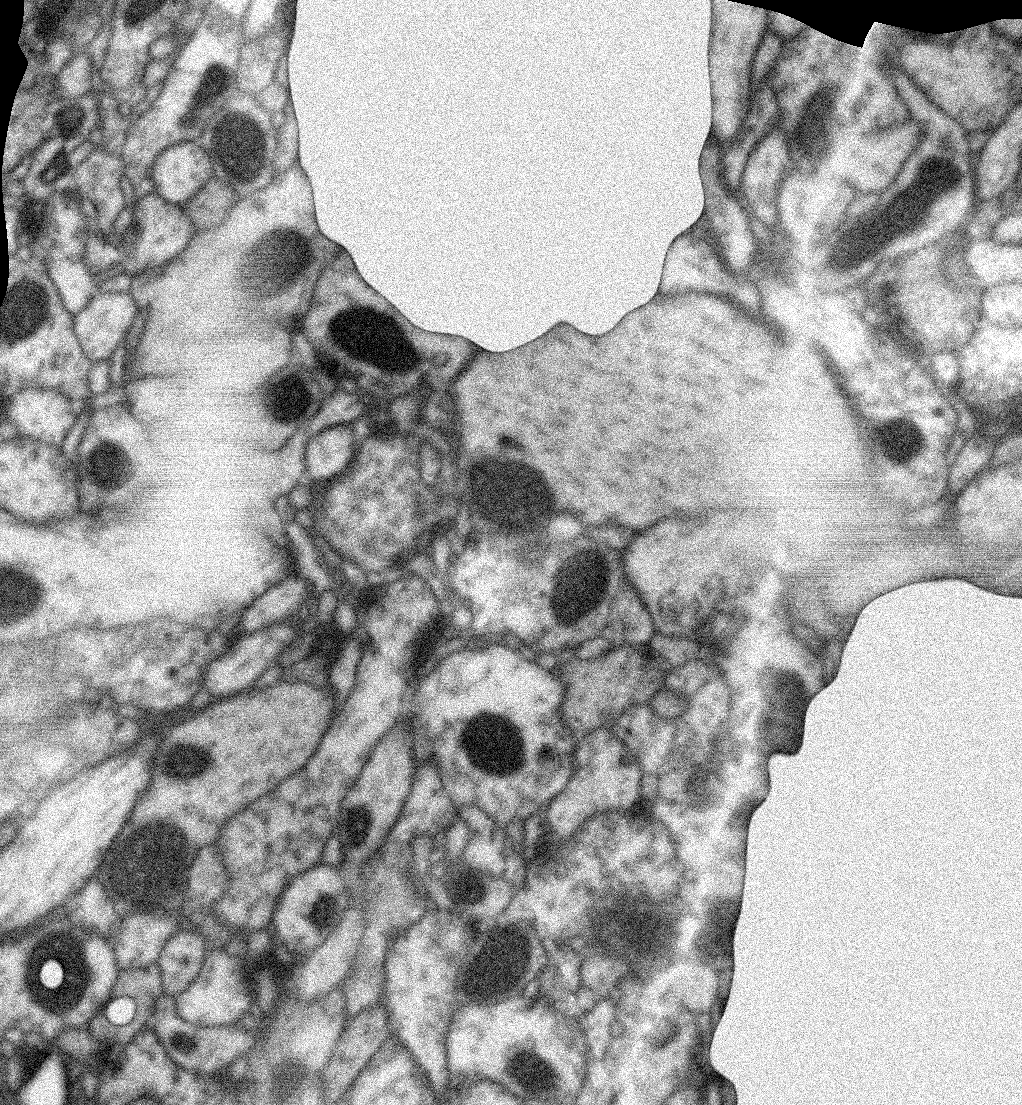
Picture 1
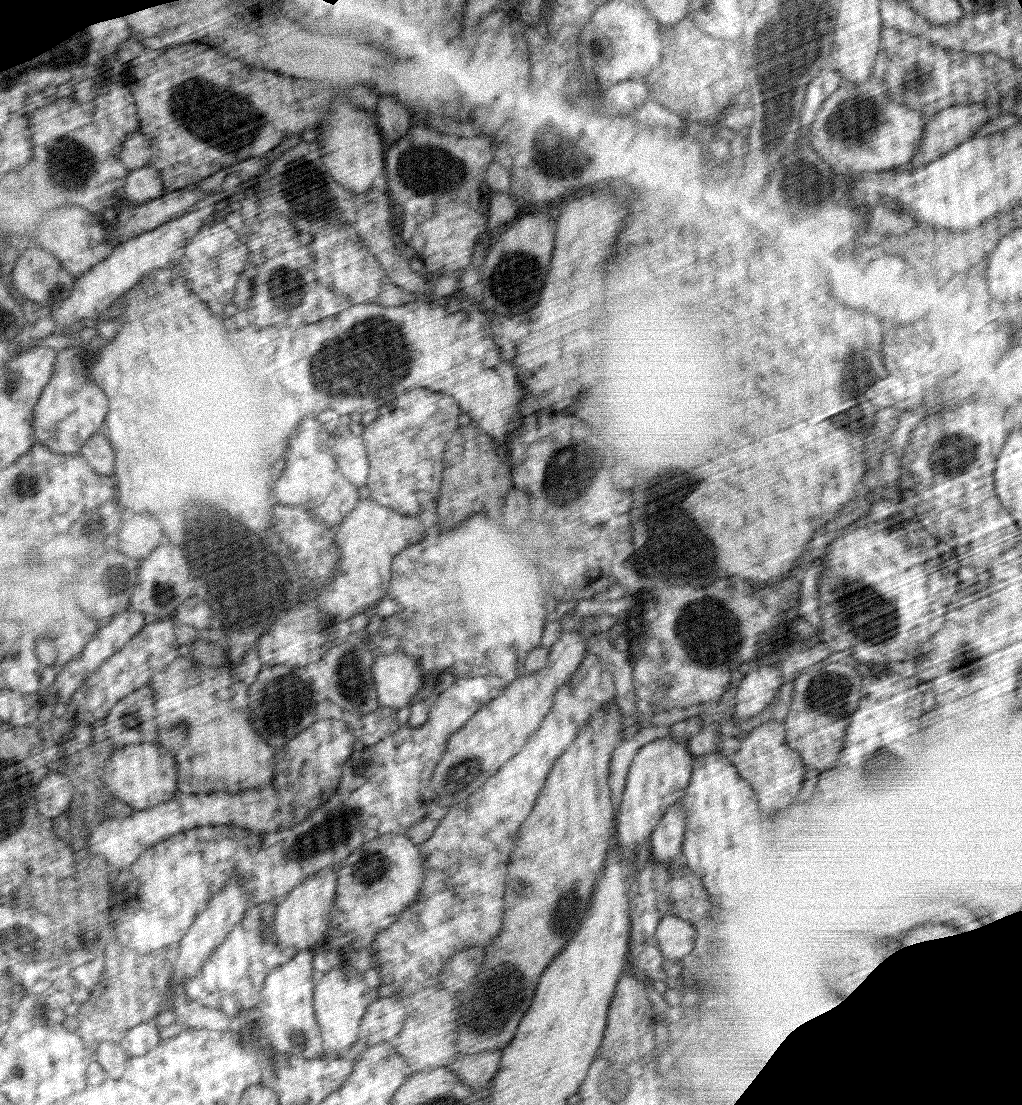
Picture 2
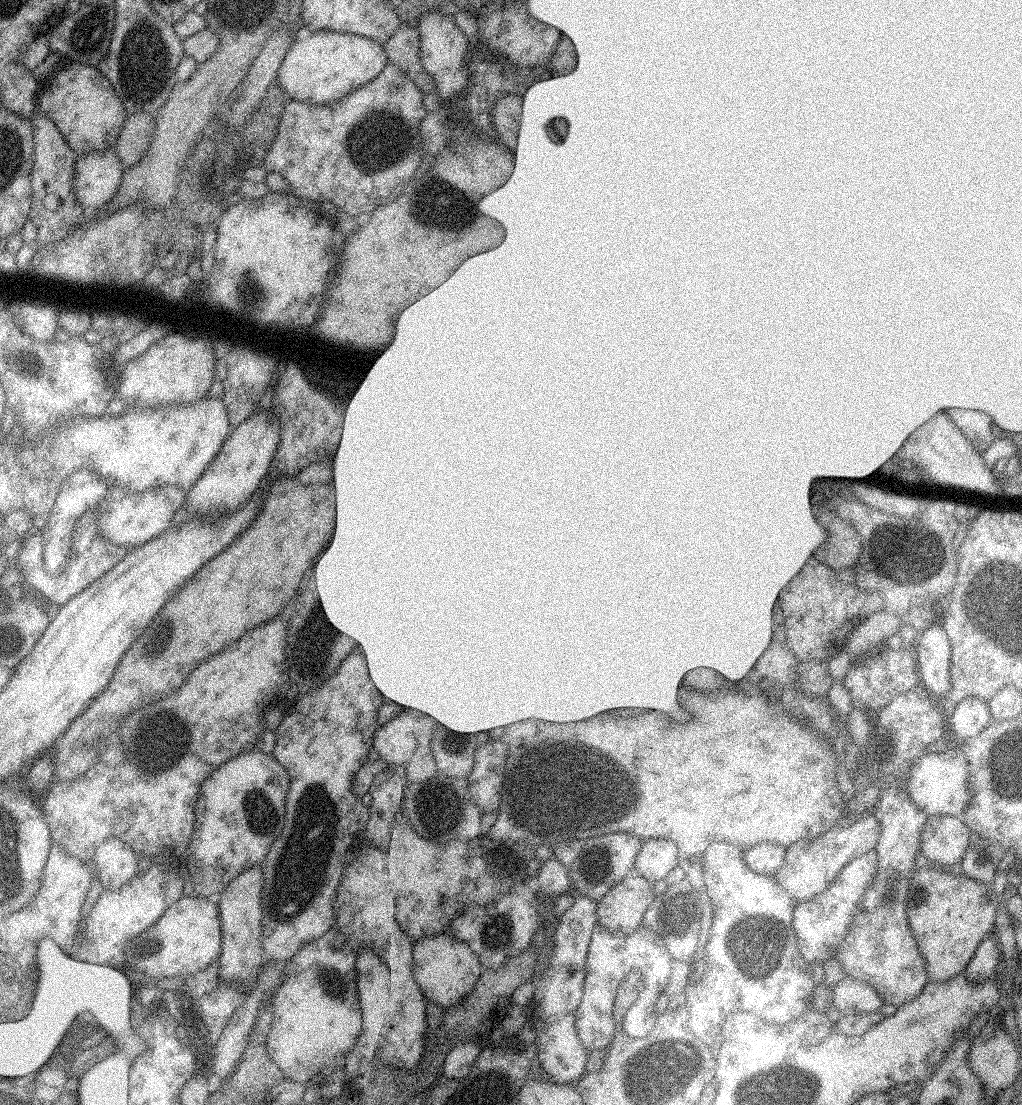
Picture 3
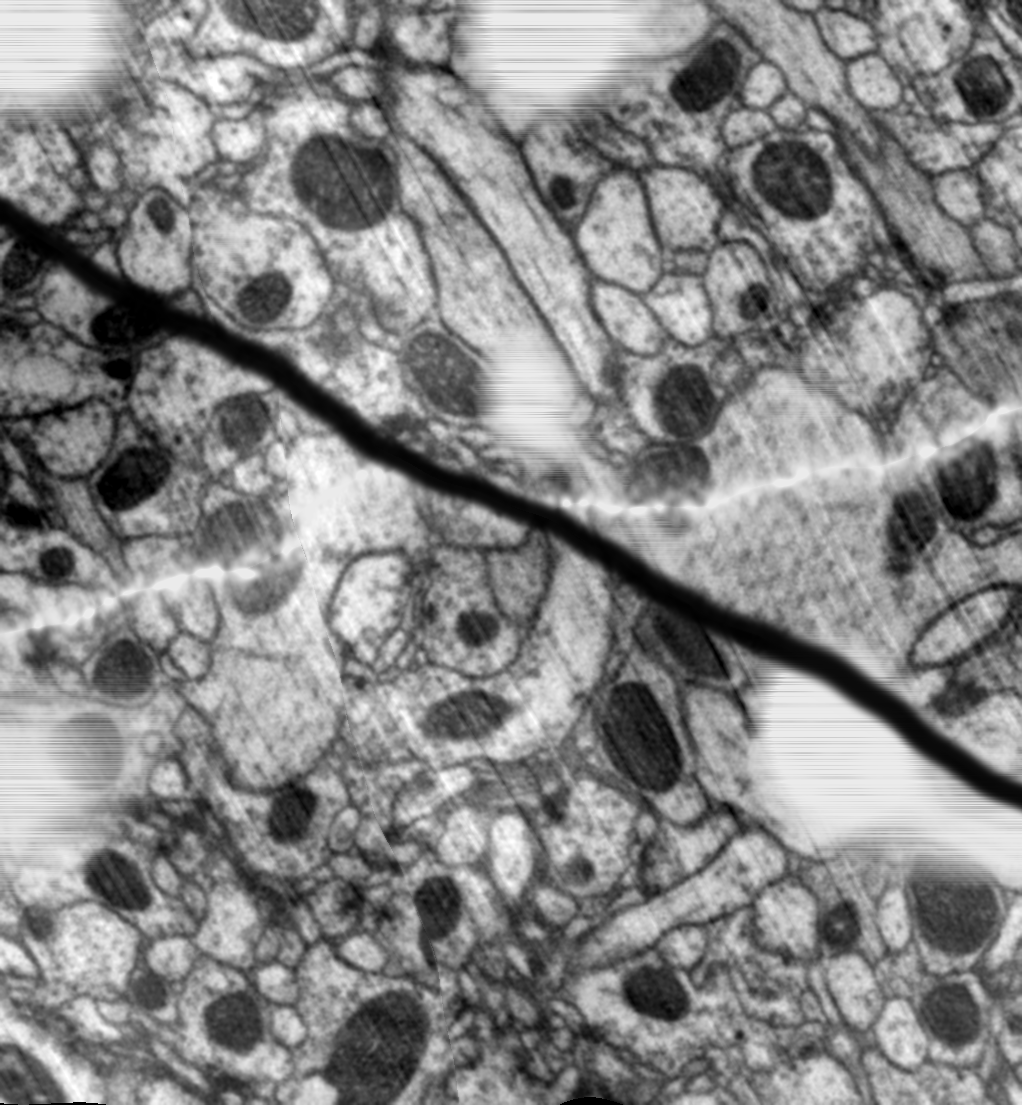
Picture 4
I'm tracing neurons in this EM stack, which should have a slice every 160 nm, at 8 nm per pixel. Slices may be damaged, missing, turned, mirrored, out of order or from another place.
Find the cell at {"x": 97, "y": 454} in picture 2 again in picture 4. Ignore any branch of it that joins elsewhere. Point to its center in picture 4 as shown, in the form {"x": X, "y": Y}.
{"x": 167, "y": 781}

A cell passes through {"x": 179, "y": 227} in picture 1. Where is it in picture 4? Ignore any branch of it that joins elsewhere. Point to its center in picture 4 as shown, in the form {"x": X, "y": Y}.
{"x": 959, "y": 195}

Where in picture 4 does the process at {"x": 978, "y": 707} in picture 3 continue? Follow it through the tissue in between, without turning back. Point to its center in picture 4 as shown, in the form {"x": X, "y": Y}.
{"x": 276, "y": 983}

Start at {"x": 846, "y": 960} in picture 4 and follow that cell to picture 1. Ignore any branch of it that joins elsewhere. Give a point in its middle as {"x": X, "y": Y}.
{"x": 1012, "y": 305}

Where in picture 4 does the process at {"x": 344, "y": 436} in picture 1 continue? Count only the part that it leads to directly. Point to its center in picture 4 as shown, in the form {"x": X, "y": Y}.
{"x": 678, "y": 304}

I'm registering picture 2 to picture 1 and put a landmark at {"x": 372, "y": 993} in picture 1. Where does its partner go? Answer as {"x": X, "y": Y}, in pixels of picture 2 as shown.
{"x": 277, "y": 850}

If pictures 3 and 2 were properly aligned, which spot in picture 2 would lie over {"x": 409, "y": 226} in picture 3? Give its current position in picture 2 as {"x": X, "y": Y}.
{"x": 859, "y": 460}

